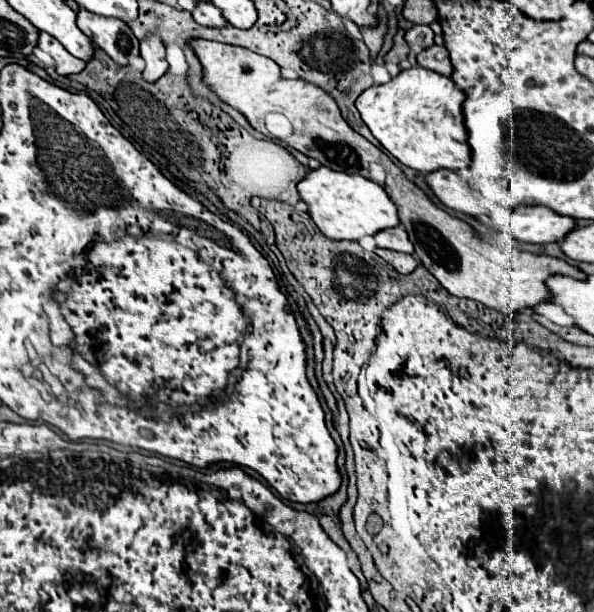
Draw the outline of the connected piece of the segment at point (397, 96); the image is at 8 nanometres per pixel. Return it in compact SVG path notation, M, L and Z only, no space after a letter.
M423 67L401 71L385 85L373 85L357 97L357 111L373 137L405 167L421 173L437 169L465 169L471 165L471 147L463 117L465 93L449 77Z

